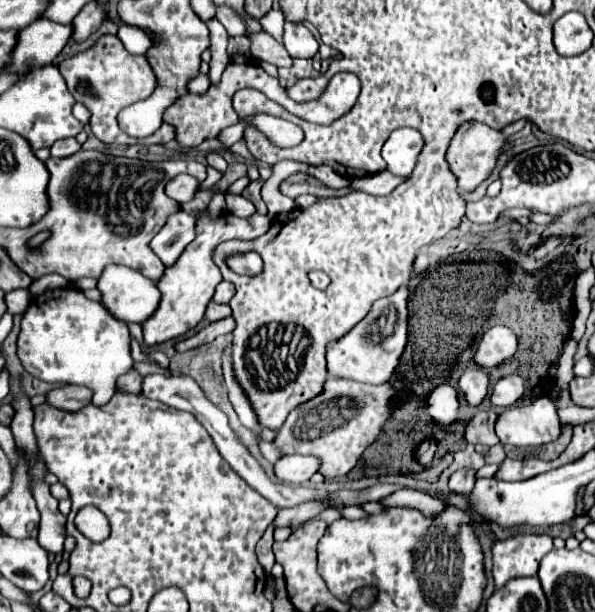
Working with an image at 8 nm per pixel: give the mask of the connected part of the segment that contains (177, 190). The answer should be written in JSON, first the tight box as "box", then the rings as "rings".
{"box":[166,175,198,203],"rings":[[[178,175],[174,177],[168,185],[166,185],[166,195],[172,197],[174,201],[178,203],[186,203],[194,197],[196,189],[198,189],[198,181],[194,177],[188,177],[188,175]]]}

